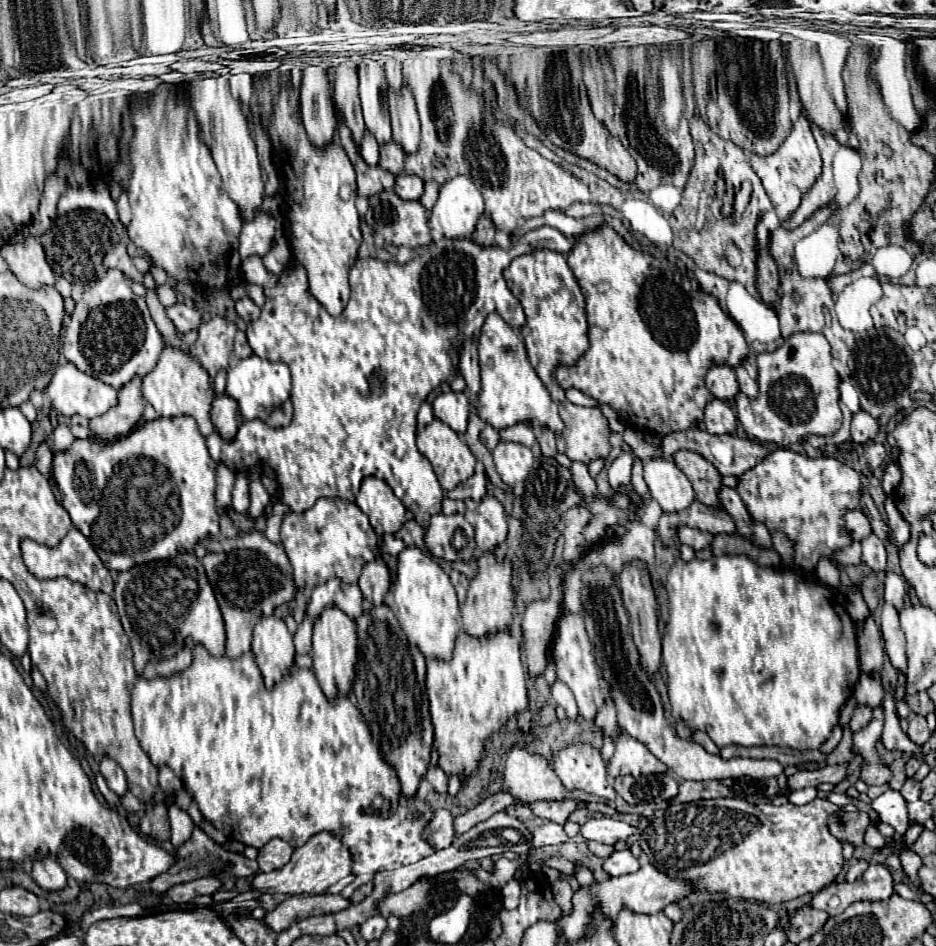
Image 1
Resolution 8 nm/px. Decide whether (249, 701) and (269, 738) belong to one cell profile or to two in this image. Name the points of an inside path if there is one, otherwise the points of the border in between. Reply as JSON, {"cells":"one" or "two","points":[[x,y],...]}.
{"cells":"one","points":[[268,738]]}

